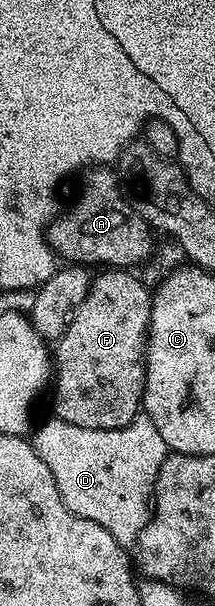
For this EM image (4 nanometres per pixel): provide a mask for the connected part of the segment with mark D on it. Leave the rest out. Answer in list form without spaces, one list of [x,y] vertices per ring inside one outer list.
[[[145,417],[133,419],[120,429],[80,429],[80,425],[49,418],[33,428],[32,442],[40,461],[52,469],[64,505],[108,529],[121,547],[133,548],[152,514],[154,486],[168,454],[164,437]]]

